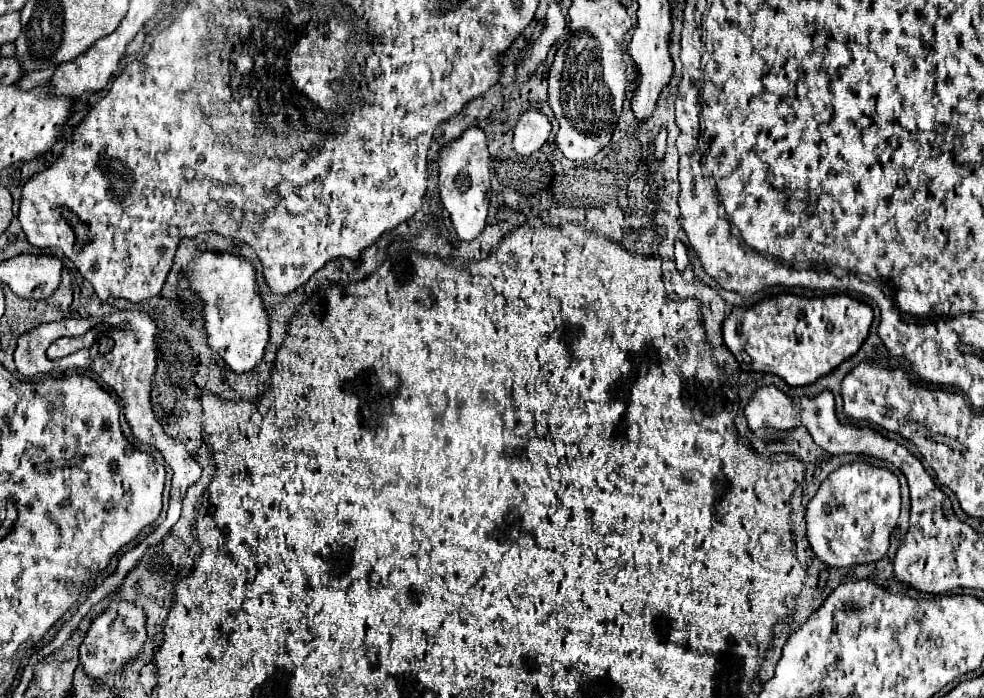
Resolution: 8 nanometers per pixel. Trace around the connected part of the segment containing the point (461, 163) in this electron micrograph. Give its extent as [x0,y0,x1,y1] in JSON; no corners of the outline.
[440,127,492,241]

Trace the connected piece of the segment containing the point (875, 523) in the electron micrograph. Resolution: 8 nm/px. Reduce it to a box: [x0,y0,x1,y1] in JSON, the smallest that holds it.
[806,463,900,567]

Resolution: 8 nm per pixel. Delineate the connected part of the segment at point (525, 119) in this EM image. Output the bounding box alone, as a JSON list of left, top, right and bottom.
[514,109,552,157]

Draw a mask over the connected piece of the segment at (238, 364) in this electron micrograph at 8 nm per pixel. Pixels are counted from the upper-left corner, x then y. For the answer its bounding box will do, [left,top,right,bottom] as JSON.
[188,251,270,373]

